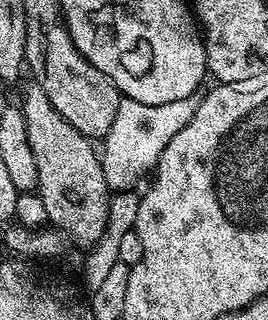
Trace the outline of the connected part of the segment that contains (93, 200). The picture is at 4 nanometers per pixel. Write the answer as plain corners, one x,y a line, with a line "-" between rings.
26,83
19,106
27,127
27,145
31,145
31,154
35,157
35,192
43,199
48,222
68,242
70,239
84,249
91,249
107,229
111,194
104,180
98,148
57,112
55,105
47,101
47,93
43,93
37,83

